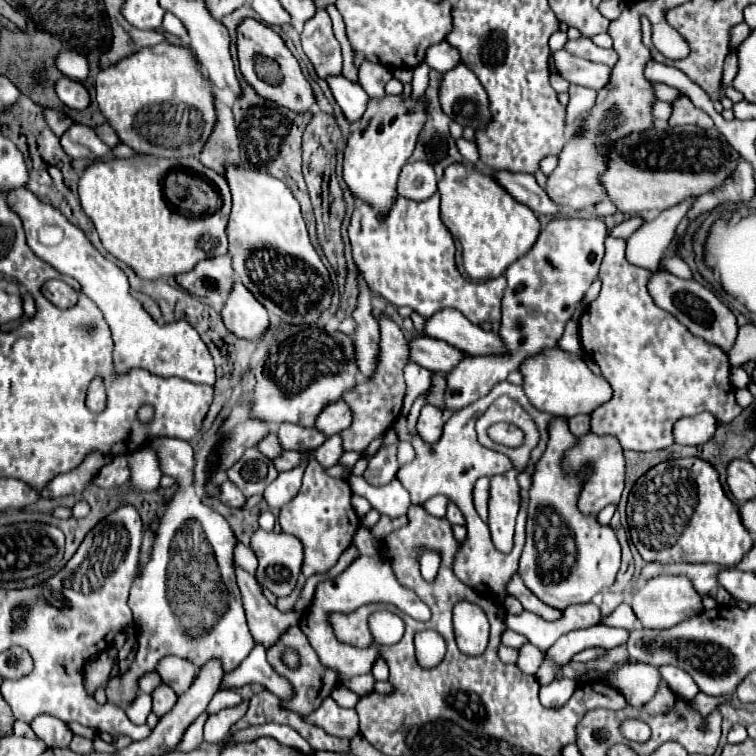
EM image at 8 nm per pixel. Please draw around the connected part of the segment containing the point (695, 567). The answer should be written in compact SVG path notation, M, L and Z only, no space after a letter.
M671 564L667 568L669 574L685 574L691 578L695 590L705 596L705 594L715 594L717 590L717 574L721 570L727 570L717 564Z

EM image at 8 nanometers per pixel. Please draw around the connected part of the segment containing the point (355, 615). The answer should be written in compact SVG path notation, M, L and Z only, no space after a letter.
M365 604L361 610L355 610L349 614L337 614L337 612L329 614L327 620L329 620L333 632L337 634L339 642L345 642L349 646L359 646L359 648L371 648L371 646L375 646L375 640L369 632L367 618L375 610L397 612L397 608L391 604Z

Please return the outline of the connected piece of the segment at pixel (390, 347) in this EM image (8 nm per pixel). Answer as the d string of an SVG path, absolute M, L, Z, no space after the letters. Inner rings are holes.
M387 316L379 318L381 326L381 354L379 354L379 366L377 372L371 380L357 384L349 394L343 396L343 400L351 406L353 410L353 424L341 432L343 438L343 448L345 450L355 450L363 452L373 438L379 438L385 430L389 430L391 422L395 422L401 414L403 406L403 396L405 396L405 378L403 378L403 368L409 362L409 344L401 332L401 328L389 320Z

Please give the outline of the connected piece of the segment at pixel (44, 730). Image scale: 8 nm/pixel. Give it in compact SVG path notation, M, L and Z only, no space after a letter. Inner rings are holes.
M39 714L33 722L31 728L35 730L35 734L47 744L47 746L69 746L71 738L75 736L69 728L67 722L49 716L49 714Z

